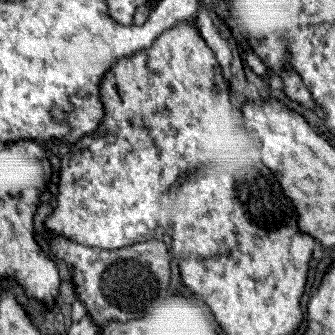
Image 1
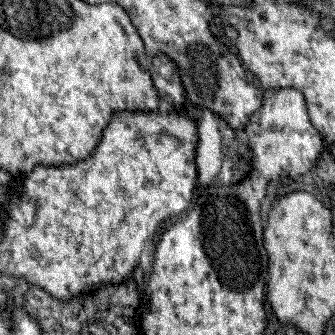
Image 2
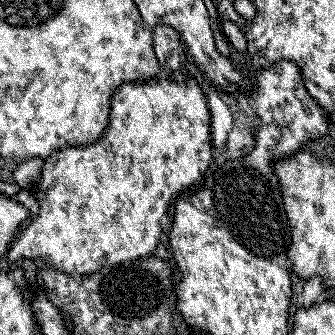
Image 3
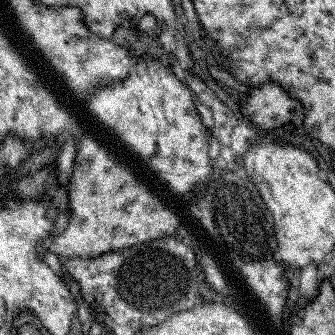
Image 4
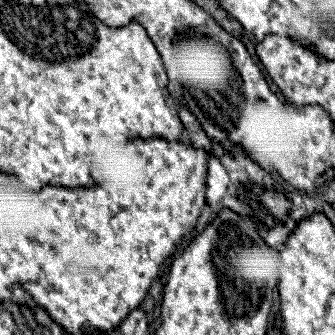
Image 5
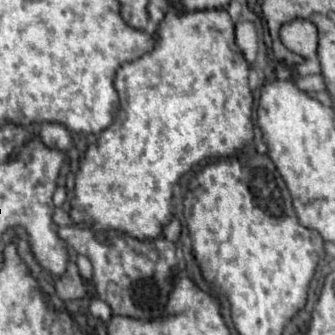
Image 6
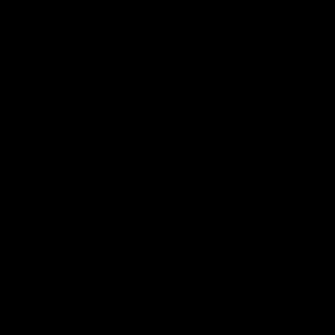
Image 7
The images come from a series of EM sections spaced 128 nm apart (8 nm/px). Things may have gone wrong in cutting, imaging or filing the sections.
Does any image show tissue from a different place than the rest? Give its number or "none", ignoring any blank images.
none

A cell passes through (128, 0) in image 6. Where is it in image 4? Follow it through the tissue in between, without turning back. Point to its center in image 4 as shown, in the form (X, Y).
(114, 1)

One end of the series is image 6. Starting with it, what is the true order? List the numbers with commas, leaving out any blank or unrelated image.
6, 1, 4, 3, 2, 5

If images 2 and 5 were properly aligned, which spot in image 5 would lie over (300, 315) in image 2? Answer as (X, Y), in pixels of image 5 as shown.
(314, 330)

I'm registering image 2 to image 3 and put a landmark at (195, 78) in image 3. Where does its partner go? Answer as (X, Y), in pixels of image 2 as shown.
(191, 87)

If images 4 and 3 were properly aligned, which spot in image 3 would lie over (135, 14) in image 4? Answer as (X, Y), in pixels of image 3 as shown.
(166, 2)

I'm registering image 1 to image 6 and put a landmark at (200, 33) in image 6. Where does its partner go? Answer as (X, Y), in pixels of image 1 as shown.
(178, 28)

